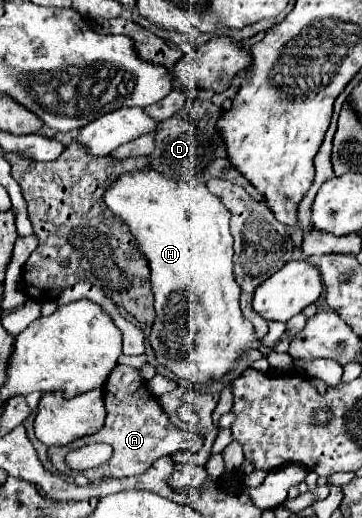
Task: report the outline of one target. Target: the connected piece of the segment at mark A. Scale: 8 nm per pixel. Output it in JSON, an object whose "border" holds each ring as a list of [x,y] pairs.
{"border":[[[116,366],[116,370],[112,370],[112,374],[108,376],[104,384],[104,402],[106,402],[106,422],[102,430],[98,430],[92,436],[84,436],[82,440],[80,438],[74,440],[74,446],[84,446],[84,444],[100,442],[100,440],[108,442],[114,448],[112,460],[98,468],[78,472],[66,468],[64,464],[66,446],[48,448],[48,458],[52,466],[66,478],[74,478],[77,473],[81,473],[91,482],[95,482],[104,477],[136,476],[136,474],[144,474],[150,468],[150,464],[154,464],[162,456],[172,456],[174,452],[180,452],[180,450],[198,452],[204,444],[204,434],[184,432],[182,428],[170,422],[168,414],[158,404],[158,398],[148,390],[146,380],[140,376],[140,370],[134,366]]]}

